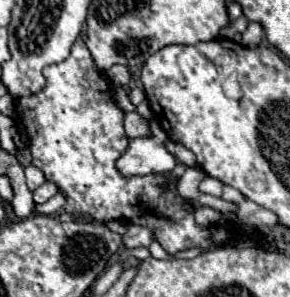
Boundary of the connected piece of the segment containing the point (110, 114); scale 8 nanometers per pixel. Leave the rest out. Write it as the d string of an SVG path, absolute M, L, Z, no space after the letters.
M78 37L72 45L66 61L46 67L42 75L46 77L46 85L38 93L16 101L16 121L22 121L22 131L28 137L32 165L36 165L44 177L56 183L58 191L66 195L66 213L86 213L96 225L118 219L148 227L154 239L170 255L190 247L260 247L258 241L244 235L234 235L224 225L200 227L194 219L192 201L182 199L176 193L176 181L166 183L166 173L124 177L116 169L118 157L130 143L124 131L124 111L114 103L110 81L96 67L82 37Z

